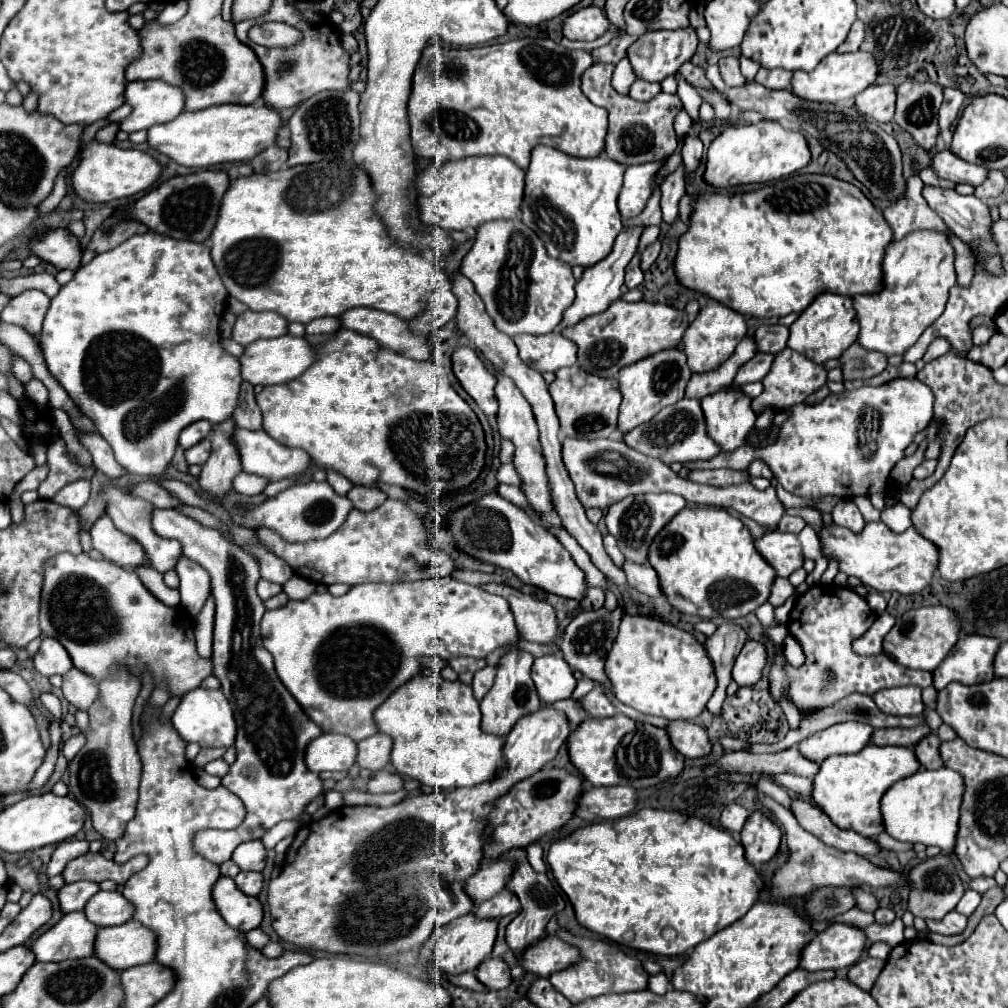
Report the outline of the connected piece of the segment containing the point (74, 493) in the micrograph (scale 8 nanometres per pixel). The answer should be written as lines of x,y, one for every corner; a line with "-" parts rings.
80,479
66,484
62,490
54,494
54,502
62,506
70,506
74,510
80,510
90,497
91,483
86,479

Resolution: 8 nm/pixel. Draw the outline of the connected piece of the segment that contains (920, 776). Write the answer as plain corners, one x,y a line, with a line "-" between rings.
950,768
920,770
914,776
898,780
882,796
882,816
886,832
900,842
908,844
920,842
924,846
938,846
942,850
952,852
958,834
962,792
964,792
964,780
958,772

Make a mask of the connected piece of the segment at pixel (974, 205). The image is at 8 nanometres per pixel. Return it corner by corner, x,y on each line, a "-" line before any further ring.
924,186
922,190
924,200
928,202
928,206
946,222
946,226
958,236
962,238
966,244
974,244
978,246
980,254
986,254
984,258
984,266
988,268
990,274
1000,272
1000,260
998,260
998,248
990,238
990,212
988,212
988,204
978,200
976,196
962,196
956,190
944,190
938,186

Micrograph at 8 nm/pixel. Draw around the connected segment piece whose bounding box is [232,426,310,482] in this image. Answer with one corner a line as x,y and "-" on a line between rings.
236,426
232,442
240,454
243,471
260,474
270,482
300,474
310,464
310,456
304,450
286,448
264,430
244,430

